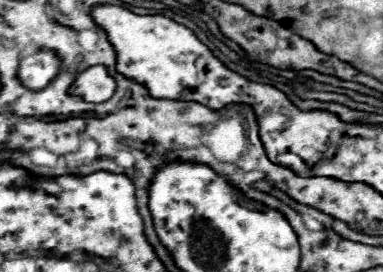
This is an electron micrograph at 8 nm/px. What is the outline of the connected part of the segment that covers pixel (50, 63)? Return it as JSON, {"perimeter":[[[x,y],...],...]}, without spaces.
{"perimeter":[[[36,50],[22,58],[18,68],[18,78],[26,88],[40,90],[58,74],[58,68],[60,68],[60,60],[56,58],[54,52]]]}

